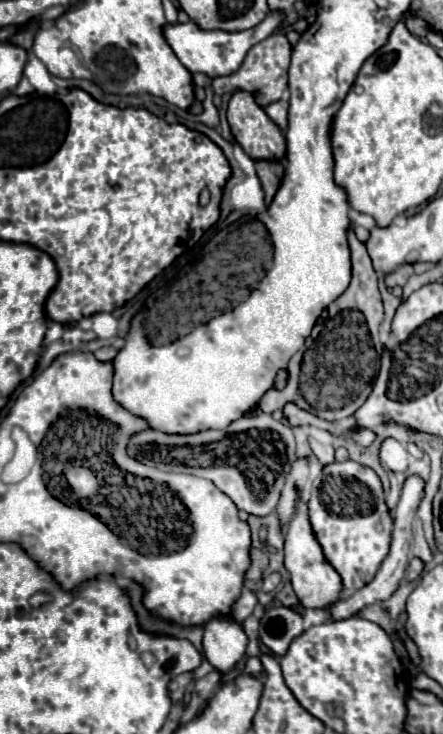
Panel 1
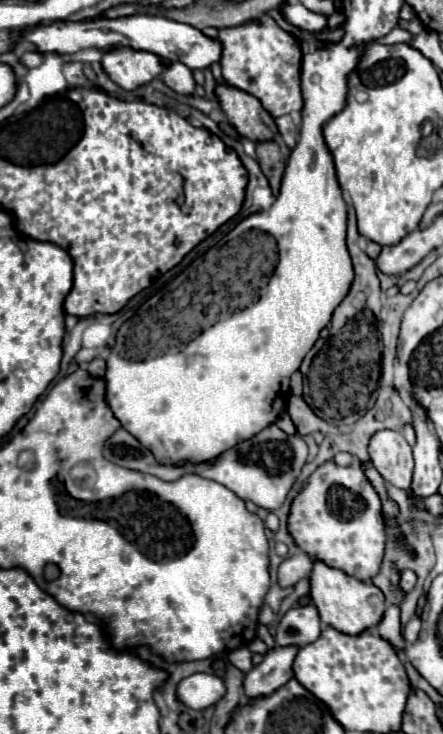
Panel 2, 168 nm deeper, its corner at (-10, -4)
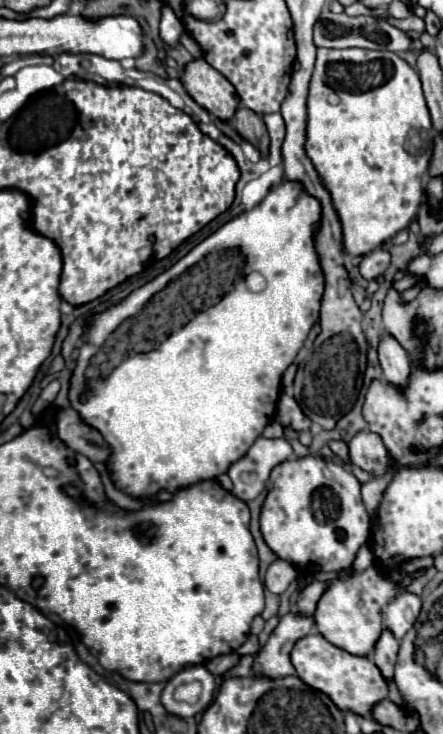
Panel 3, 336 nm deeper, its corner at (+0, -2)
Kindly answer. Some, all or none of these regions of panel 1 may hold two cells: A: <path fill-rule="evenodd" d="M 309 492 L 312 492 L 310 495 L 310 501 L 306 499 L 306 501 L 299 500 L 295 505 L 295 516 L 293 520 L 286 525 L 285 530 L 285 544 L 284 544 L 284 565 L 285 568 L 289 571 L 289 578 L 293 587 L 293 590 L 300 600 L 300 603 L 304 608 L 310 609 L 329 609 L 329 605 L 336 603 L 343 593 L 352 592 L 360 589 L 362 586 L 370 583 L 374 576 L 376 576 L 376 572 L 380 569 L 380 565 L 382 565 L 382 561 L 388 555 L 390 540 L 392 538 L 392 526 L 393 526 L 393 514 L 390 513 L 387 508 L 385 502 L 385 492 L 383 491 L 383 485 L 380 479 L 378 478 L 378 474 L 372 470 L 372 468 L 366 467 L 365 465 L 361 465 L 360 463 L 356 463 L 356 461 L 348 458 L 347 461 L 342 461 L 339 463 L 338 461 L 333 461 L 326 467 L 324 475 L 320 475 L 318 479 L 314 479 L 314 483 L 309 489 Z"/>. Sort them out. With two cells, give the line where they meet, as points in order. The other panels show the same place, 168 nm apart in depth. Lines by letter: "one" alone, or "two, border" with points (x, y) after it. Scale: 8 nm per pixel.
A: two, border (306, 501), (307, 517), (311, 531), (326, 560), (340, 576), (345, 590)

